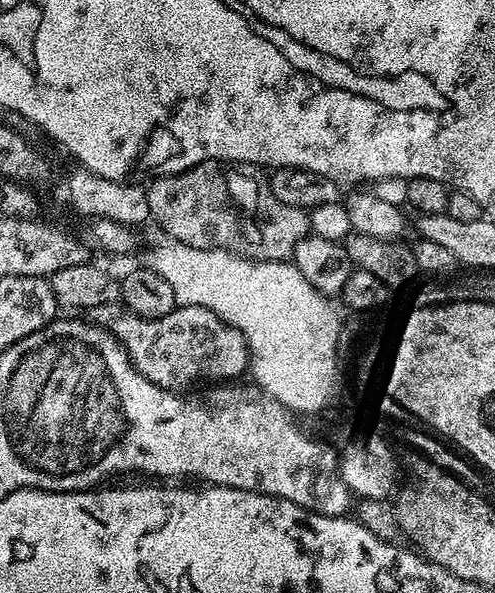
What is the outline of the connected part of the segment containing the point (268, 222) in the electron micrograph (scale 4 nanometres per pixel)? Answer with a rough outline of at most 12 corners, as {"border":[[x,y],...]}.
{"border":[[220,162],[157,176],[149,217],[255,262],[292,259],[309,215]]}

